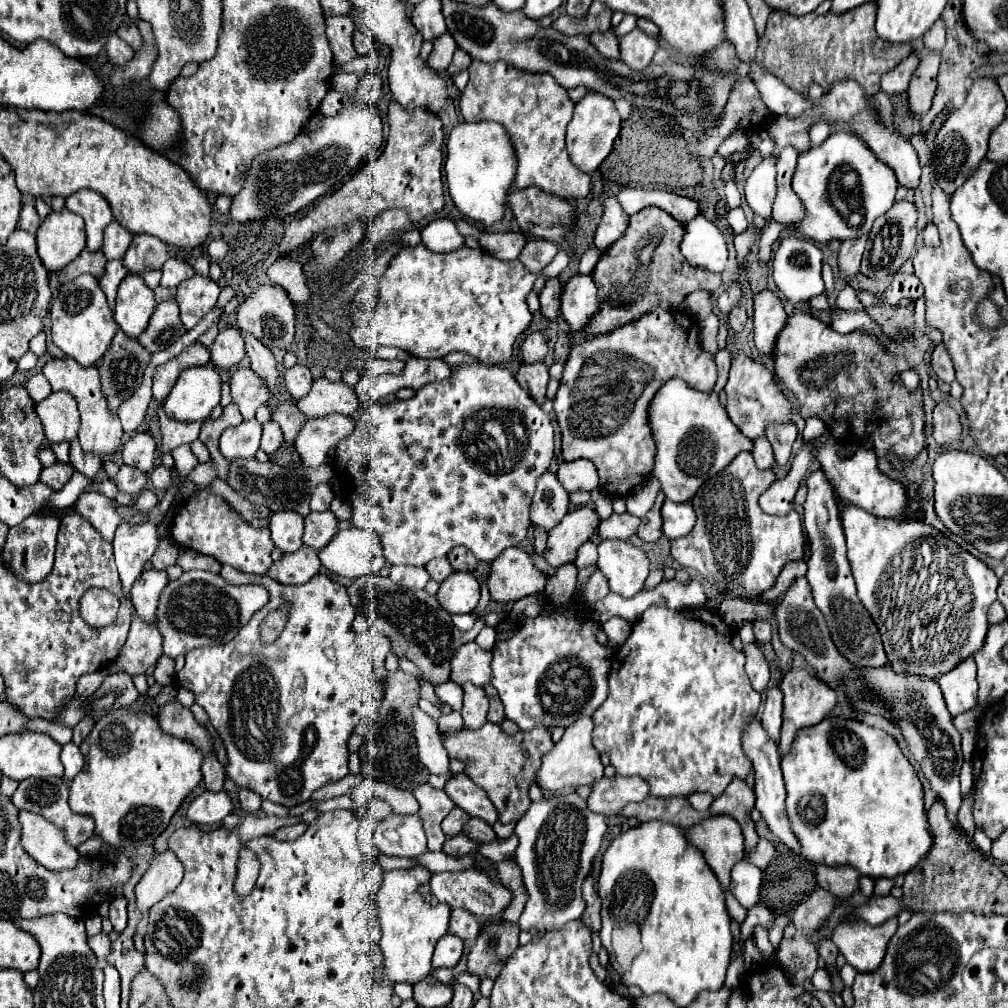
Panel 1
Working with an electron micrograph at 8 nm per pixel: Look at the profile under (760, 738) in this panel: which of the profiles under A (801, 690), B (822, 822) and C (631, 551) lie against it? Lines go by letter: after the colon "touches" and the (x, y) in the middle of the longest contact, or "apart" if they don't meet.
A: touches (778, 750)
B: touches (785, 806)
C: apart

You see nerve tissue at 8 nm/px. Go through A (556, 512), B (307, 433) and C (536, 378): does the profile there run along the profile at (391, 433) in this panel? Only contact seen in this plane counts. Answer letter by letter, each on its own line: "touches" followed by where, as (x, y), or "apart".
A: touches (533, 496)
B: touches (348, 435)
C: touches (526, 391)

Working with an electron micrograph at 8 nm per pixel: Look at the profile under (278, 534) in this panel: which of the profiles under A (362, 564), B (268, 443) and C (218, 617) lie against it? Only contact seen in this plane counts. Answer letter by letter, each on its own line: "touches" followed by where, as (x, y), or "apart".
A: apart
B: apart
C: apart

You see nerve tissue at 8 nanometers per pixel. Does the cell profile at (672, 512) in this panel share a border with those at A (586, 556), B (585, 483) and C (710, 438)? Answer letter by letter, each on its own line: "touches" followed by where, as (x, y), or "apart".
A: apart
B: apart
C: touches (678, 502)

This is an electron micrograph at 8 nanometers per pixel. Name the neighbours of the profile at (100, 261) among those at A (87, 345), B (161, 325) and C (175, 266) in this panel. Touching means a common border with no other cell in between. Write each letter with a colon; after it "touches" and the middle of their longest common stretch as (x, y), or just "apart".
A: touches (79, 276)
B: apart
C: apart

